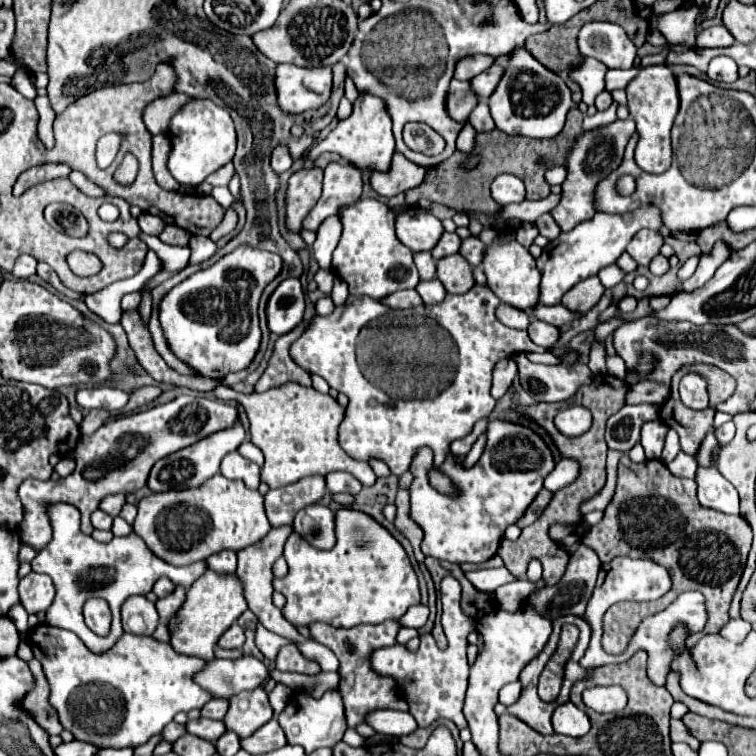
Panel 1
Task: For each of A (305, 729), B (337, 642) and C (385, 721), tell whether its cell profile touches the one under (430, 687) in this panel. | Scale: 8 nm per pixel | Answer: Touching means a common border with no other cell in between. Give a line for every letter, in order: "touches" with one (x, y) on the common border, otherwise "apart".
A: apart
B: touches (387, 676)
C: touches (413, 717)

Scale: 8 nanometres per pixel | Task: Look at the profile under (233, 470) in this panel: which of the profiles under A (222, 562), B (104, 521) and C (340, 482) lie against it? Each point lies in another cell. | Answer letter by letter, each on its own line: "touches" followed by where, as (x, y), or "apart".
A: apart
B: apart
C: apart

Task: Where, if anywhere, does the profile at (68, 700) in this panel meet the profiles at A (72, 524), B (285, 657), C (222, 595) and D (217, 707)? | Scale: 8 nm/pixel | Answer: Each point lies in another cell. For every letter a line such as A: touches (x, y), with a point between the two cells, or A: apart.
A: touches (82, 640)
B: apart
C: touches (187, 654)
D: touches (206, 702)

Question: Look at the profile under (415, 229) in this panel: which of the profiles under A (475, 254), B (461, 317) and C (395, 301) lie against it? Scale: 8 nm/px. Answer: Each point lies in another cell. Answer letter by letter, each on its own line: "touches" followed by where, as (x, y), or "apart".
A: apart
B: apart
C: apart

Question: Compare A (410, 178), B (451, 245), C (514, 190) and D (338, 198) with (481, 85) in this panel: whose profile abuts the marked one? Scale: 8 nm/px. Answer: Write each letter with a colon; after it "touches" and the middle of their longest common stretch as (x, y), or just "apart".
A: apart
B: apart
C: apart
D: apart

